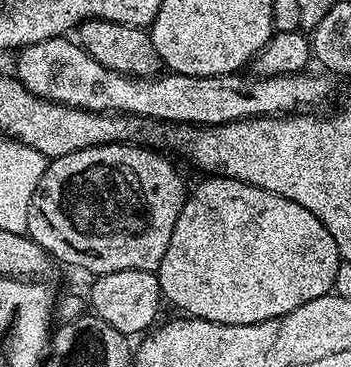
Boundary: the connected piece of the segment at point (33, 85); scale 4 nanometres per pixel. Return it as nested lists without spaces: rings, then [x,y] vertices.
[[[69,37],[49,38],[17,51],[18,71],[16,77],[36,96],[59,102],[65,106],[79,106],[82,110],[95,110],[101,114],[135,114],[138,118],[156,118],[161,122],[177,122],[192,126],[219,126],[225,122],[239,122],[242,118],[269,118],[271,114],[310,112],[322,108],[334,90],[335,79],[322,74],[299,72],[277,74],[271,78],[251,76],[246,72],[221,74],[220,76],[184,76],[173,72],[162,72],[152,78],[136,78],[132,74],[121,74],[112,68],[104,68],[100,60],[93,58],[83,46]]]

